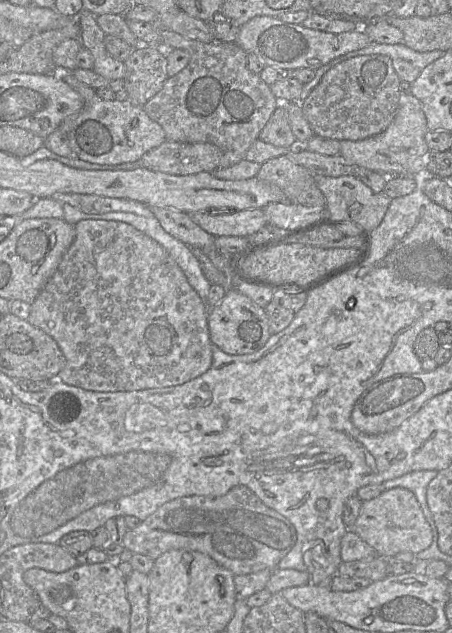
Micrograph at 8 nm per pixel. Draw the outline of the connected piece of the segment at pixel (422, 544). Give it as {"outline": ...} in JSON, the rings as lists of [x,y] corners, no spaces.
{"outline":[[[395,487],[378,497],[362,502],[362,507],[352,529],[362,540],[373,547],[378,556],[392,559],[397,553],[413,554],[430,547],[433,534],[415,494],[405,488]]]}

